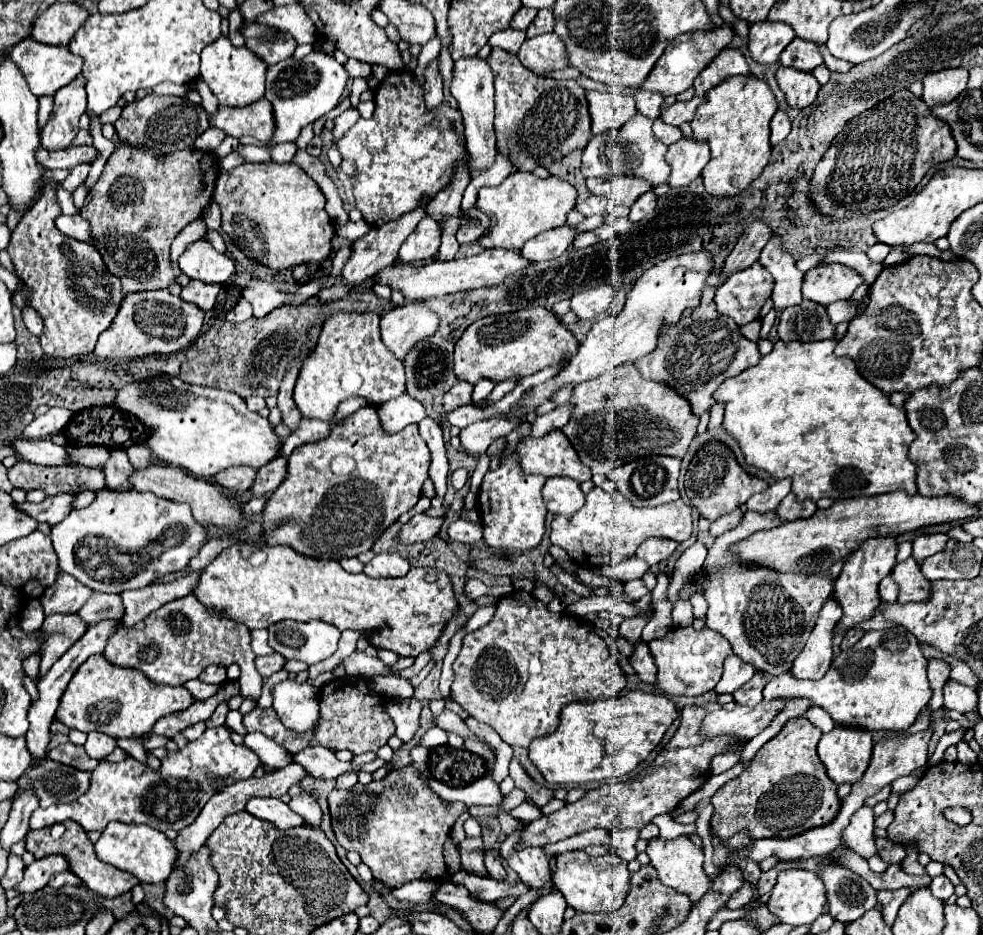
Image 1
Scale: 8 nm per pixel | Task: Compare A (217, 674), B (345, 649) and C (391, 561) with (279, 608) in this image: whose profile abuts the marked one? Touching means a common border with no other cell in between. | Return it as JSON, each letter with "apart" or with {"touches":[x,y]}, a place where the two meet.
{"A":"apart","B":{"touches":[352,629]},"C":{"touches":[385,577]}}

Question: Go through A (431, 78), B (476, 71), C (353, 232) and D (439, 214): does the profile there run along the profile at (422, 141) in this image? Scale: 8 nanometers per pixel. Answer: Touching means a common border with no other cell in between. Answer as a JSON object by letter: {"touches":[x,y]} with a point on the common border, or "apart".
{"A":{"touches":[425,102]},"B":{"touches":[463,137]},"C":{"touches":[367,222]},"D":{"touches":[450,181]}}

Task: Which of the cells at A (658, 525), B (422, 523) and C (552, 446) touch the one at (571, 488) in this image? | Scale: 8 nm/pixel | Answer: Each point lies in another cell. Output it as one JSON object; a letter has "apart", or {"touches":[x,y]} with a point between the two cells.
{"A":{"touches":[576,511]},"B":"apart","C":{"touches":[566,476]}}

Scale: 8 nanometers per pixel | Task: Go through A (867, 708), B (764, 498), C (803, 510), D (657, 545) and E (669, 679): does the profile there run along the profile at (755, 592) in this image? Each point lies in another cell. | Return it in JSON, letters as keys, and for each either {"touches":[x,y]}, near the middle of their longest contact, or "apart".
{"A":{"touches":[780,673]},"B":{"touches":[758,511]},"C":{"touches":[779,516]},"D":"apart","E":{"touches":[722,636]}}

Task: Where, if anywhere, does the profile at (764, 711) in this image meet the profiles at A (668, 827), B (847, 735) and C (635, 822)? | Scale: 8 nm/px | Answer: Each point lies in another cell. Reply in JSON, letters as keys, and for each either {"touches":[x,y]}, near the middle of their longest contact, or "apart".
{"A":"apart","B":"apart","C":{"touches":[717,734]}}

